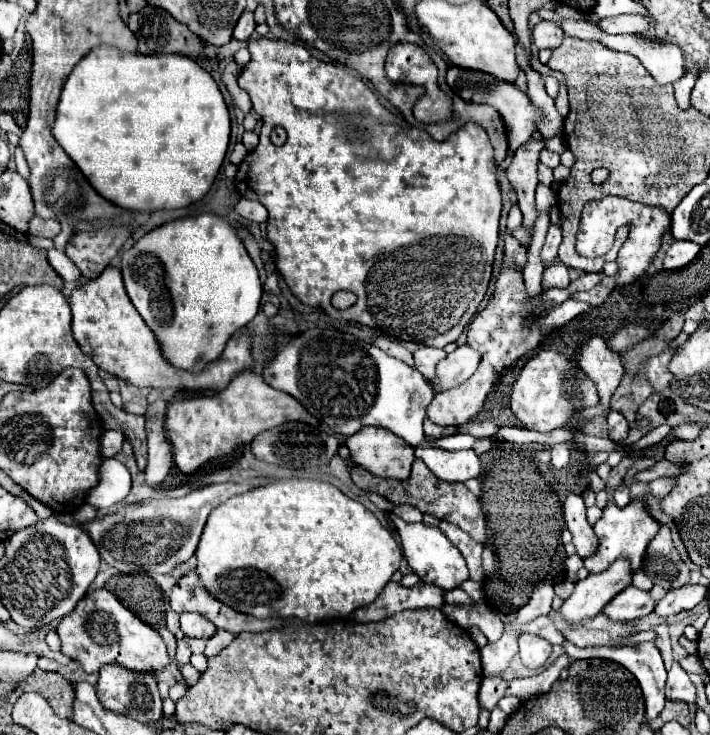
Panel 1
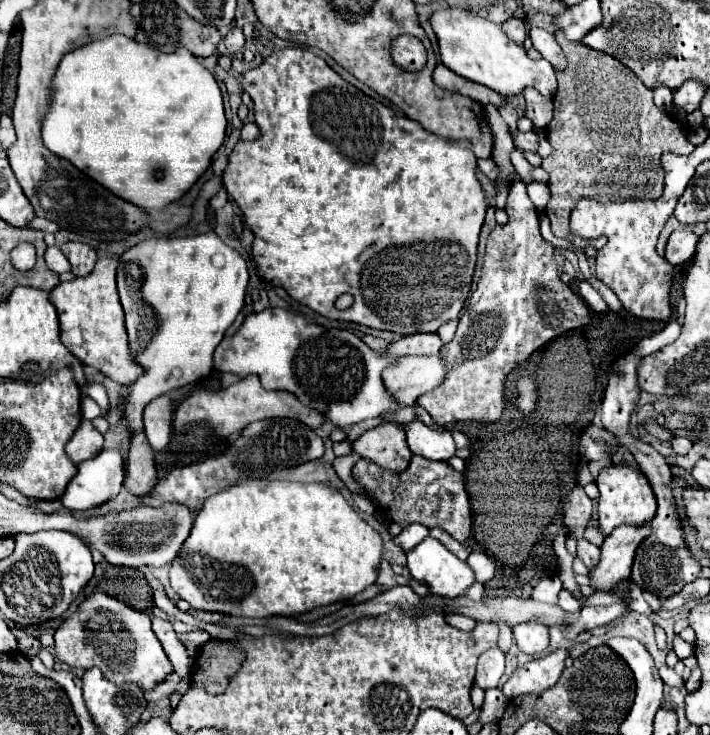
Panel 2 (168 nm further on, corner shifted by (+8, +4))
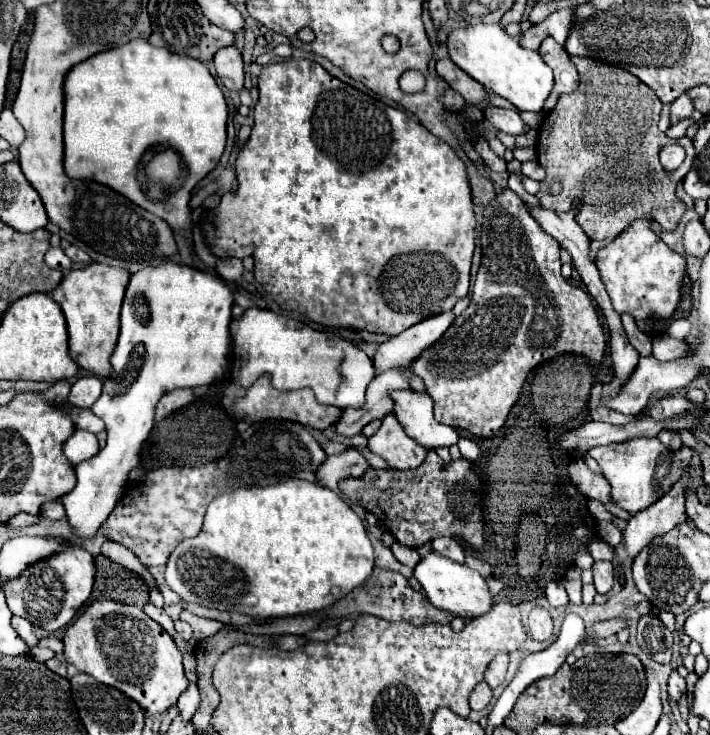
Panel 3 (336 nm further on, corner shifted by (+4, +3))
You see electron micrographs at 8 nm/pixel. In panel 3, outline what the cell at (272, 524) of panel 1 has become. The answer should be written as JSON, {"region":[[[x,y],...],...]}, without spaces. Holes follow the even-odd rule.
{"region":[[[288,478],[272,486],[252,486],[252,488],[236,488],[230,492],[218,494],[206,510],[204,516],[204,526],[202,532],[196,538],[188,538],[176,546],[176,550],[170,554],[168,564],[166,564],[166,584],[186,602],[194,602],[206,608],[216,608],[216,610],[226,610],[226,612],[240,612],[248,616],[260,616],[260,618],[280,618],[280,616],[298,616],[306,612],[316,612],[324,610],[332,604],[336,604],[340,598],[344,598],[348,592],[354,588],[362,586],[368,576],[374,570],[374,548],[368,538],[368,532],[362,524],[362,520],[356,516],[356,512],[330,488],[324,488],[322,484],[308,482],[308,480],[298,480],[298,478]]]}

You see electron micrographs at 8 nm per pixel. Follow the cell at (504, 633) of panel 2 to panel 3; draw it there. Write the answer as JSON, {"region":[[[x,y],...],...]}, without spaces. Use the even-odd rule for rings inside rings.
{"region":[[[498,654],[492,660],[492,664],[490,664],[490,668],[486,670],[486,676],[484,676],[484,680],[488,682],[490,688],[496,688],[496,686],[500,686],[504,682],[506,668],[508,668],[508,660],[510,660],[508,654]]]}

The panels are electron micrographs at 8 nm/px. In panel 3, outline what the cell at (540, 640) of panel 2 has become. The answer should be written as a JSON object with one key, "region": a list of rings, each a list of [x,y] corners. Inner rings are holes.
{"region":[[[534,608],[528,616],[528,634],[536,642],[544,642],[552,636],[552,618],[550,612],[544,608]]]}

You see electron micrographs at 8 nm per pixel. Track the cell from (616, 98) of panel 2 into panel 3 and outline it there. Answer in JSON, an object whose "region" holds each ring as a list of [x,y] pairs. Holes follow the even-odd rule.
{"region":[[[572,56],[574,66],[580,74],[580,84],[576,92],[564,94],[558,98],[556,108],[546,116],[546,120],[540,126],[540,138],[538,138],[538,162],[546,170],[546,180],[540,188],[540,204],[546,210],[552,212],[568,212],[572,208],[572,200],[582,200],[582,210],[576,214],[576,222],[582,226],[586,236],[590,240],[614,240],[622,228],[626,228],[628,220],[640,218],[640,216],[652,216],[664,230],[674,230],[678,220],[684,214],[684,204],[676,198],[676,184],[686,176],[686,172],[692,166],[694,160],[694,146],[688,138],[672,140],[664,132],[658,130],[658,113],[661,112],[663,103],[660,98],[636,76],[630,72],[624,72],[622,68],[614,68],[612,64],[604,64],[592,58]],[[678,142],[686,150],[684,164],[674,172],[668,174],[660,160],[658,152],[662,146]],[[554,182],[562,184],[562,192],[558,196],[550,194],[550,186]]]}

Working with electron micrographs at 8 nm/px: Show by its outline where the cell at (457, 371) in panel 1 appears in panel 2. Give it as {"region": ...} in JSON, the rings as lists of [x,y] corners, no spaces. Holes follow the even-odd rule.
{"region":[[[440,355],[428,357],[400,357],[394,367],[384,369],[384,385],[388,387],[392,399],[400,407],[414,405],[416,399],[434,387],[438,387],[446,377],[446,365]]]}

